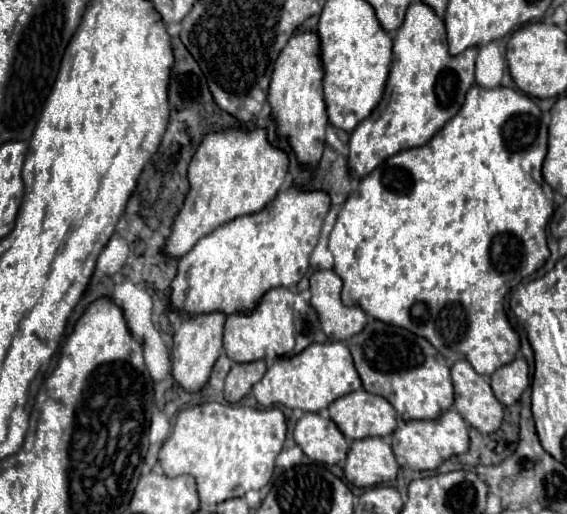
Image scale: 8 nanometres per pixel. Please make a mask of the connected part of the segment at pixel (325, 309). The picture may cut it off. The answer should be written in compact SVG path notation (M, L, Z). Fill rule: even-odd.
M320 269L310 277L310 305L318 313L322 331L332 341L344 341L366 325L366 313L360 307L342 305L340 289L342 281L332 269Z

